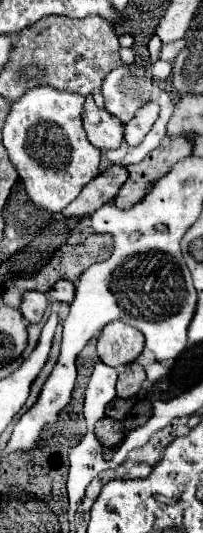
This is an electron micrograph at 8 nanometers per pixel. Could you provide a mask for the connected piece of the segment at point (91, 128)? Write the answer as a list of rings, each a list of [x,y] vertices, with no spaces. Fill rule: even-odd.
[[[92,96],[86,98],[82,120],[84,120],[84,130],[88,134],[88,140],[96,148],[112,150],[122,144],[124,124],[116,116],[112,116],[110,112],[106,112],[104,108],[98,108],[92,102]]]

